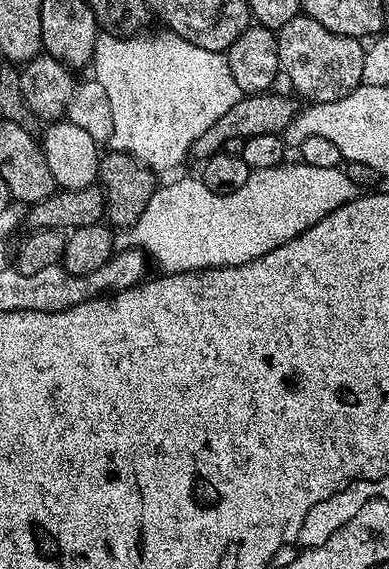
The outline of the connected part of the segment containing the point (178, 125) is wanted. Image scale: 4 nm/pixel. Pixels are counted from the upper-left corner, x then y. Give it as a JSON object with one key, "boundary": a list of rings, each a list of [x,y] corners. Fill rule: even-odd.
{"boundary":[[[162,30],[159,33],[159,36],[146,36],[150,34],[113,36],[110,32],[102,32],[94,47],[94,59],[92,61],[93,79],[98,80],[100,86],[104,86],[105,92],[108,93],[108,102],[112,106],[112,126],[114,129],[108,141],[109,147],[115,152],[127,152],[128,155],[136,157],[141,164],[146,165],[155,174],[166,172],[169,168],[176,167],[182,159],[187,159],[190,156],[190,147],[196,142],[196,138],[200,138],[200,134],[204,134],[204,130],[211,128],[222,115],[228,114],[228,110],[232,110],[232,106],[236,106],[236,102],[242,99],[244,95],[240,86],[236,86],[236,78],[232,78],[232,70],[223,53],[204,50],[200,46],[174,35],[173,32]]]}

